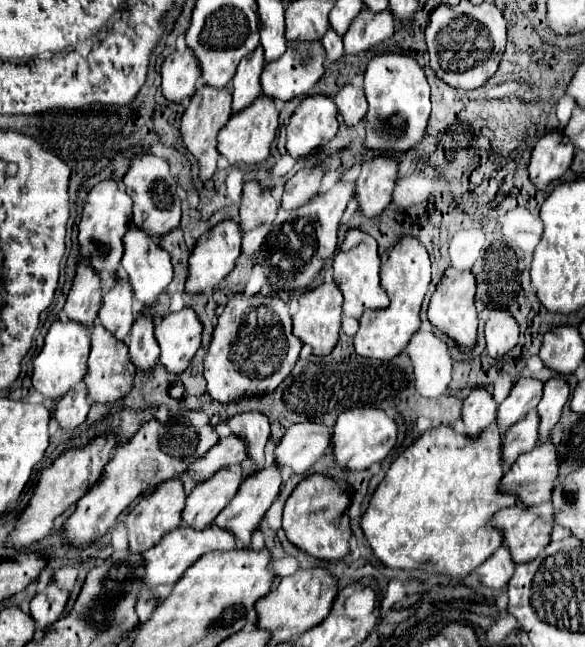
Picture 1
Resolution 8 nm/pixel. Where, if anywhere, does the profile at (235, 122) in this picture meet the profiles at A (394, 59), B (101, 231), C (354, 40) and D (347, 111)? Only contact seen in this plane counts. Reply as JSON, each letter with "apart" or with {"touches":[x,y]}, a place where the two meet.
{"A":"apart","B":"apart","C":"apart","D":"apart"}

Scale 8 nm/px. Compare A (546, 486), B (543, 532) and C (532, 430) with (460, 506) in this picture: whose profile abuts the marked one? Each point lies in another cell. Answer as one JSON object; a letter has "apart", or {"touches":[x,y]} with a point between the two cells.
{"A":{"touches":[506,492]},"B":{"touches":[495,525]},"C":{"touches":[502,449]}}

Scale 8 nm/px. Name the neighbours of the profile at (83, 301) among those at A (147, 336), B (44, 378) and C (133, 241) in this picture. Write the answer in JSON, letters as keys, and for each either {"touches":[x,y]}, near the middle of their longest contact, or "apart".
{"A":"apart","B":{"touches":[80,322]},"C":"apart"}

